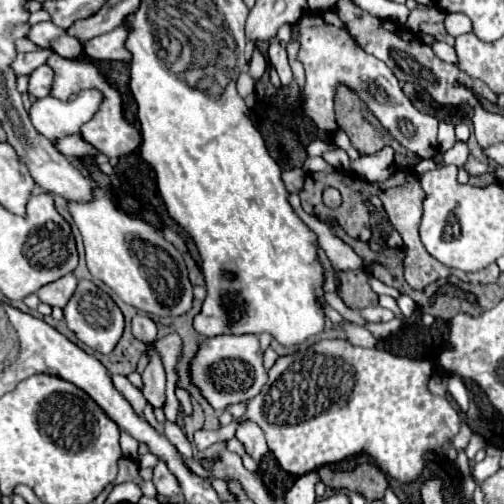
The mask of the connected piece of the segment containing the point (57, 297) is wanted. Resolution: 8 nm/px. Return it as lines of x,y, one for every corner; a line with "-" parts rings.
71,272
71,274
61,276
59,280
43,286
37,294
39,294
41,302
47,302
51,306
61,306
63,308
67,304
67,300
71,298
71,294
75,292
75,286
77,286
77,278

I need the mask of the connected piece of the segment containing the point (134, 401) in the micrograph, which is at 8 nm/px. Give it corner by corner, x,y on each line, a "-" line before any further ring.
115,374
115,376
111,376
111,380
113,380
113,386
121,392
121,396
123,396
131,406
133,406
135,414
137,414
139,418
143,418
143,408
145,408
147,400
145,400
145,396
141,394
141,390
135,388
135,386
125,378
125,376

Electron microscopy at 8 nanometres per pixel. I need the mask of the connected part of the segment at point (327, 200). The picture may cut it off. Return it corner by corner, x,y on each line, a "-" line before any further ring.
327,188
327,190
323,192
323,204
329,206
329,208
341,206
341,194
339,194
335,188

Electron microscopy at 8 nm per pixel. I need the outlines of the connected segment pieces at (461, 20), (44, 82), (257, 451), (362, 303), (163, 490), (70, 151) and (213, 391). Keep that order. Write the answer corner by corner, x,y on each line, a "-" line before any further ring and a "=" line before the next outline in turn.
447,14
445,16
445,30
447,30
447,34
457,38
461,34
471,32
471,22
463,14
=
47,64
39,66
31,74
29,82
31,82
31,94
49,96
51,94
51,86
53,86
53,70
51,70
51,66
47,66
=
243,420
239,422
237,426
237,432
235,432
235,438
243,442
245,450
249,456
253,456
257,462
263,458
263,454
267,452
267,444
265,444
265,434
263,430
251,422
251,420
=
365,270
361,272
339,272
339,298
345,302
347,308
363,310
367,306
377,306
377,294
367,284
369,274
=
159,460
157,466
153,468
153,484
157,488
157,494
163,498
175,498
181,492
179,480
163,460
=
71,134
71,136
65,136
57,142
57,148
59,152
63,152
65,156
73,158
73,156
99,156
101,152
91,146
81,134
=
255,334
241,336
215,336
203,342
191,364
193,382
201,388
203,396
215,410
225,410
225,406
251,400
267,382
267,370
263,366
263,352

